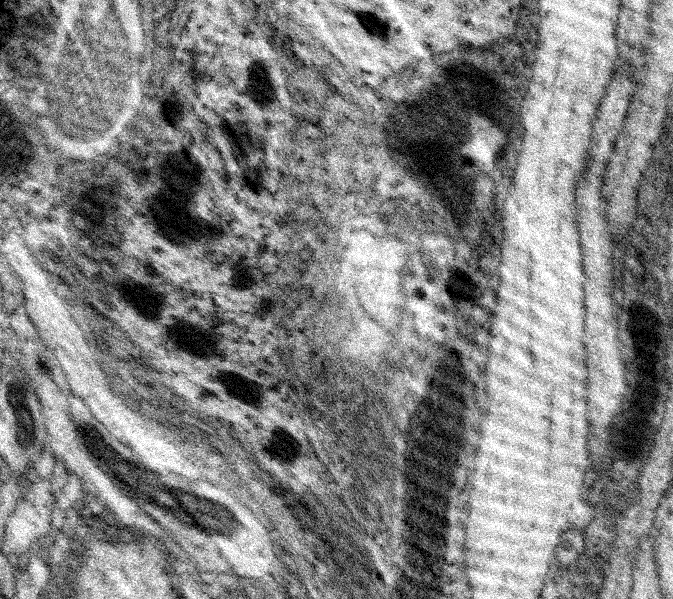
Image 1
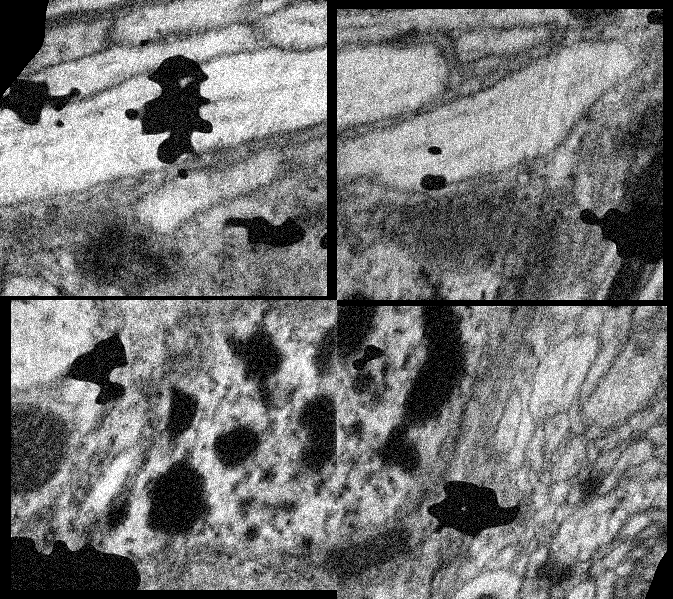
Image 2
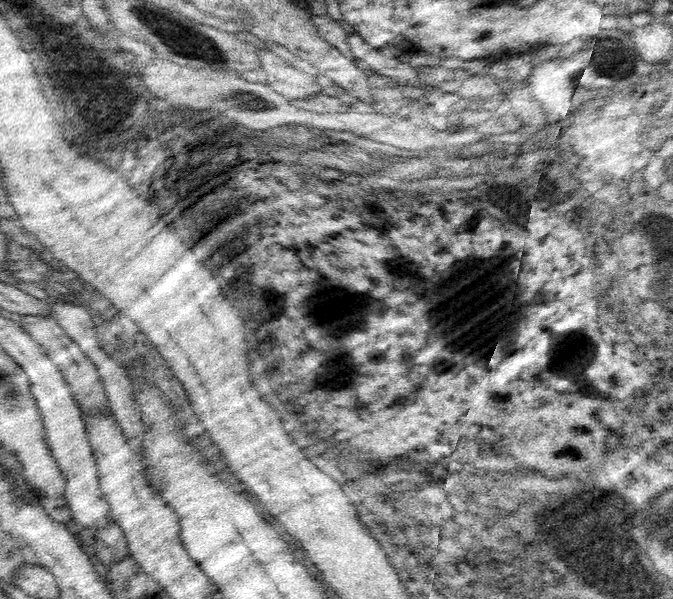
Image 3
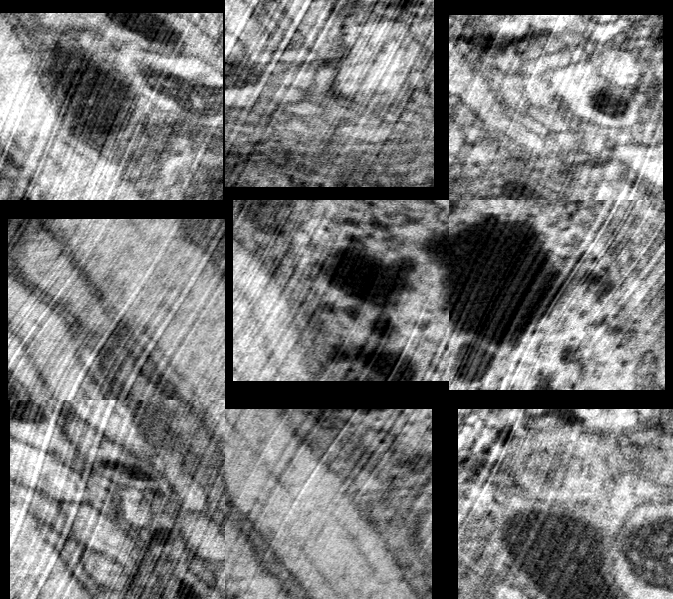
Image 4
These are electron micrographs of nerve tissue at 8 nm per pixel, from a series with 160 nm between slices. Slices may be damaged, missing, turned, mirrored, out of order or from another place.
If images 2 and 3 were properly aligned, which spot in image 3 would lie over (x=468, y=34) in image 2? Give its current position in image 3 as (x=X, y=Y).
(x=44, y=305)

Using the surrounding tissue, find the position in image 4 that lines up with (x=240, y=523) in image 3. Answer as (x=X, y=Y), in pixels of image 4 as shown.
(x=237, y=533)

